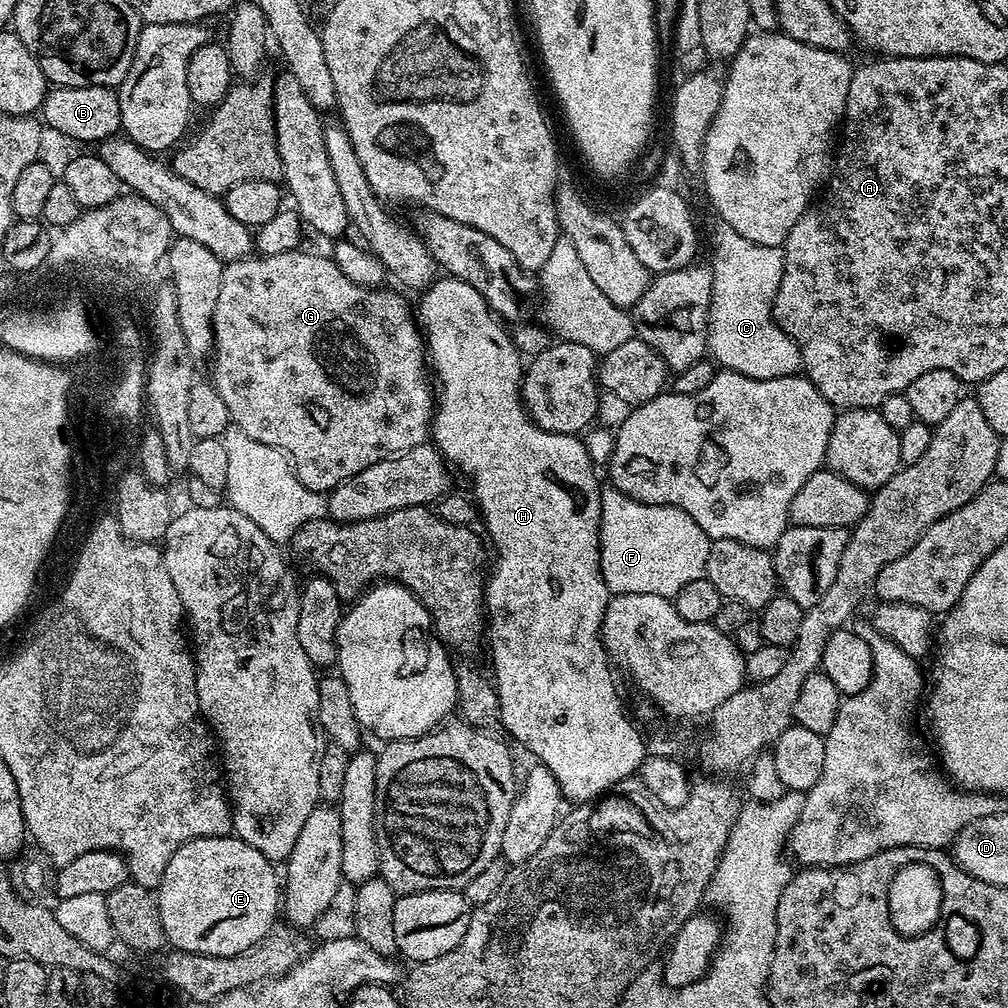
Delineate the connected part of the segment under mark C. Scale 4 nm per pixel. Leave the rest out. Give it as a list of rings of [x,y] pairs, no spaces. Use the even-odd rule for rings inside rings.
[[[716,222],[712,228],[712,261],[710,261],[712,270],[712,305],[708,311],[708,352],[711,359],[715,361],[721,369],[738,374],[746,374],[755,380],[765,380],[766,378],[782,378],[783,376],[795,376],[801,371],[800,348],[792,341],[792,338],[776,325],[775,318],[772,317],[772,303],[778,294],[778,286],[782,282],[784,273],[784,249],[783,247],[775,248],[774,246],[762,246],[754,242],[751,235],[734,230],[734,226],[723,222]]]

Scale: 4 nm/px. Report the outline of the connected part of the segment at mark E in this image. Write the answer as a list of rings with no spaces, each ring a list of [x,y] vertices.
[[[235,834],[226,836],[195,836],[190,842],[186,842],[174,854],[174,858],[170,858],[170,862],[166,862],[166,870],[160,879],[160,887],[155,889],[156,905],[162,914],[162,930],[166,930],[166,938],[168,944],[172,948],[177,948],[183,952],[197,952],[198,954],[210,954],[211,956],[233,956],[234,954],[242,954],[246,950],[250,950],[250,946],[257,944],[259,940],[277,923],[278,913],[282,908],[282,880],[274,869],[273,861],[267,860],[266,857],[258,850],[254,850],[254,846],[250,846],[246,842],[242,842]]]

